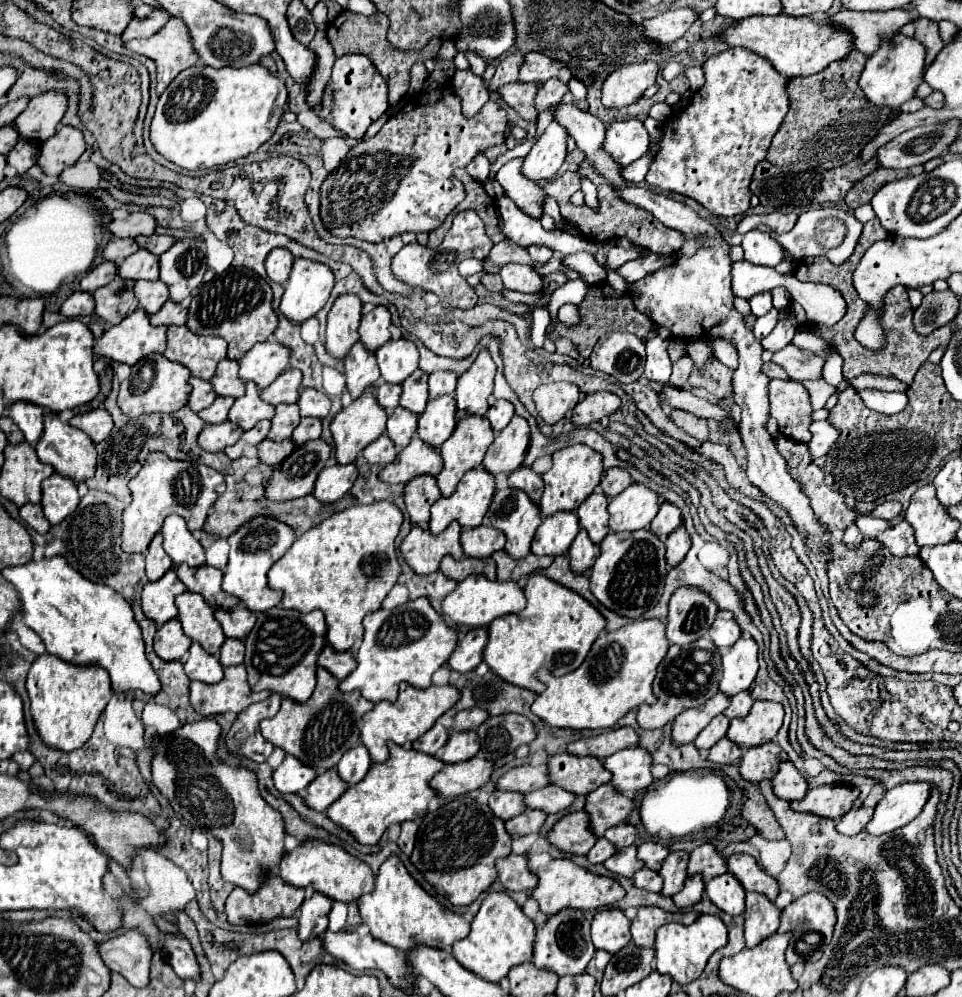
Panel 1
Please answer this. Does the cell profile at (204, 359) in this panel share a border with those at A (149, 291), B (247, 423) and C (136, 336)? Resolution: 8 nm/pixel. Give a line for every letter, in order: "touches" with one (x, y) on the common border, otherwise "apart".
A: apart
B: apart
C: touches (165, 340)

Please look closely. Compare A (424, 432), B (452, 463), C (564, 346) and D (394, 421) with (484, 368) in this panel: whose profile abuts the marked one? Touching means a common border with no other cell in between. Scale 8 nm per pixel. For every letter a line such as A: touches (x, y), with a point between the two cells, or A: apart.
A: touches (455, 407)
B: touches (470, 415)
C: apart
D: apart

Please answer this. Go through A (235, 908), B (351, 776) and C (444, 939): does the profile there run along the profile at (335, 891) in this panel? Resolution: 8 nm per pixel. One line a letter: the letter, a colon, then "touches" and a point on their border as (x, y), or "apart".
A: touches (289, 883)
B: apart
C: touches (369, 892)

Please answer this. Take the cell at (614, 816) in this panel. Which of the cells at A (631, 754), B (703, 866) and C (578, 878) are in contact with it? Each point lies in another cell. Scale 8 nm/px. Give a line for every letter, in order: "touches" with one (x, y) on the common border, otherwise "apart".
A: touches (619, 791)
B: apart
C: apart

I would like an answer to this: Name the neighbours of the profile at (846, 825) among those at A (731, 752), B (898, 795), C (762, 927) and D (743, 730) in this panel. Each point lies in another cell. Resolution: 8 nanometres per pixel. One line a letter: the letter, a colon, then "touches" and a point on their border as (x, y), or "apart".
A: apart
B: touches (870, 819)
C: apart
D: apart

